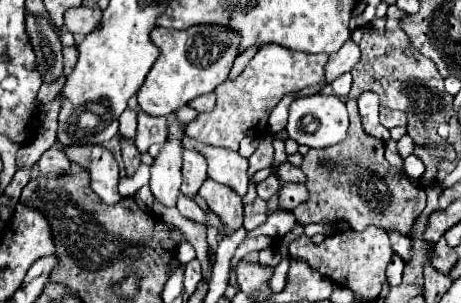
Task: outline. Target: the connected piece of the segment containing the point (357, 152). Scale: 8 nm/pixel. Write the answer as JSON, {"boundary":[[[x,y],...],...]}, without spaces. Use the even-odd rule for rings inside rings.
{"boundary":[[[347,99],[349,129],[347,139],[325,149],[309,149],[303,155],[301,169],[307,175],[309,201],[301,203],[293,215],[299,223],[337,223],[347,221],[353,231],[363,231],[369,225],[407,233],[415,219],[425,209],[425,191],[415,187],[407,177],[385,159],[385,143],[363,131],[357,101]]]}

